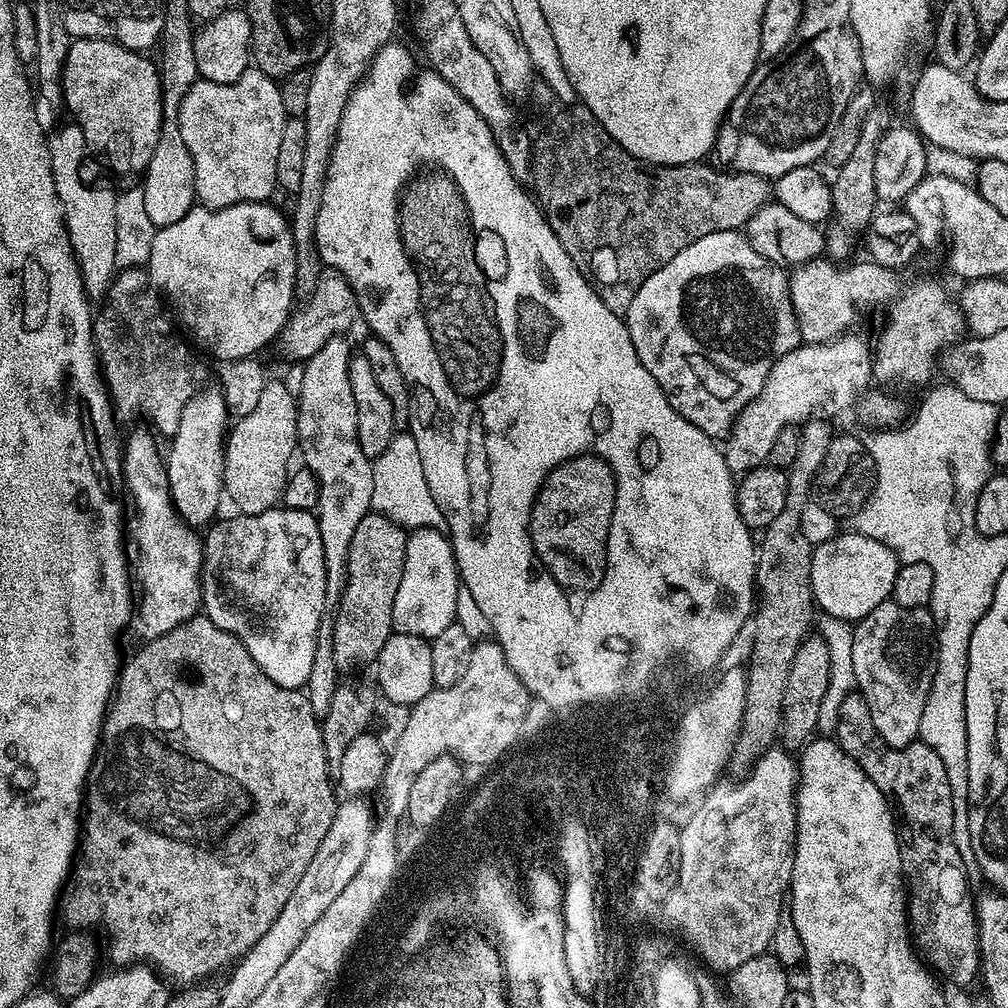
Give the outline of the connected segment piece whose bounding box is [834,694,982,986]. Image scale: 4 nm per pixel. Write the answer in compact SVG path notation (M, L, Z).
M851 694L842 702L834 739L842 751L868 775L870 782L874 782L878 790L882 790L882 794L888 797L898 813L900 819L898 835L906 885L908 923L910 935L919 955L941 977L944 975L947 983L970 985L971 980L975 976L979 977L982 972L980 929L976 926L973 897L968 897L968 872L964 869L967 868L966 861L958 854L958 846L954 846L954 802L950 794L950 782L946 778L946 766L942 766L942 758L938 758L938 754L934 754L934 750L930 750L930 746L926 746L923 742L913 742L905 748L889 748L874 730L868 701L859 694Z

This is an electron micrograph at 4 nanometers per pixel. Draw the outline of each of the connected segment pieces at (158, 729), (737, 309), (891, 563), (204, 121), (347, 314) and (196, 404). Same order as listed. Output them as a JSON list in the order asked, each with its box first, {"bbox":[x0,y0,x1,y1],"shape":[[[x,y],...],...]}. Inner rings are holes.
[{"bbox":[58,614,338,986],"shape":[[[197,614],[184,624],[175,624],[161,637],[141,643],[139,647],[141,648],[129,660],[127,657],[123,661],[108,710],[104,713],[104,722],[100,726],[100,743],[96,745],[96,753],[88,771],[86,787],[82,797],[82,827],[78,833],[78,851],[74,857],[74,867],[70,873],[70,887],[61,895],[58,901],[58,916],[59,919],[61,916],[72,927],[69,928],[72,930],[96,930],[92,928],[101,928],[108,935],[108,956],[116,963],[114,965],[140,966],[145,964],[155,969],[161,977],[167,978],[169,981],[172,979],[174,983],[180,984],[176,986],[195,986],[207,981],[211,972],[220,972],[223,968],[225,970],[231,969],[270,930],[270,926],[274,926],[274,920],[278,918],[278,914],[282,914],[282,906],[286,906],[286,902],[290,902],[290,894],[294,894],[294,886],[298,886],[298,880],[302,878],[302,874],[306,874],[306,868],[310,866],[314,854],[318,854],[318,848],[322,846],[322,840],[326,838],[326,834],[334,822],[338,792],[334,787],[333,773],[332,776],[328,773],[330,765],[322,742],[322,724],[312,711],[307,695],[298,688],[278,686],[278,682],[274,682],[269,678],[260,669],[258,662],[254,662],[254,658],[250,658],[250,650],[246,650],[246,646],[242,646],[242,642],[238,638],[234,638],[234,634],[214,626],[214,622],[209,616]]]},{"bbox":[626,231,802,438],"shape":[[[739,231],[706,234],[702,238],[698,238],[698,242],[690,242],[690,246],[686,246],[686,250],[674,254],[674,258],[670,258],[670,262],[666,262],[666,266],[662,266],[662,270],[650,274],[650,278],[646,278],[646,282],[642,282],[638,294],[634,294],[634,302],[630,302],[626,313],[630,342],[634,342],[634,350],[642,362],[642,366],[646,366],[646,370],[650,370],[650,374],[654,374],[654,382],[658,382],[658,386],[662,386],[670,406],[674,406],[674,410],[678,410],[678,414],[682,414],[682,418],[694,422],[694,426],[698,426],[698,430],[702,430],[707,436],[713,438],[727,437],[741,410],[751,400],[755,400],[756,395],[762,390],[777,358],[790,354],[802,343],[794,306],[790,302],[788,293],[788,276],[780,273],[763,256],[764,254],[761,249],[754,247],[748,241],[747,235],[741,234]]]},{"bbox":[811,530,900,622],"shape":[[[850,530],[848,532],[849,532],[848,534],[843,534],[843,532],[839,533],[832,539],[827,540],[826,543],[817,544],[813,547],[812,558],[811,558],[811,590],[815,605],[819,609],[821,607],[824,610],[822,612],[826,616],[832,616],[834,618],[838,618],[844,621],[855,622],[857,620],[861,620],[871,610],[876,609],[878,605],[884,603],[885,600],[891,597],[894,586],[894,580],[897,577],[897,570],[899,568],[900,561],[898,560],[897,556],[893,554],[893,551],[890,550],[889,547],[886,547],[884,543],[880,543],[876,539],[872,539],[869,536],[862,535],[854,530]]]},{"bbox":[177,67,284,208],"shape":[[[249,67],[238,78],[238,82],[219,84],[197,78],[180,103],[177,122],[181,126],[183,141],[190,150],[196,175],[195,199],[205,208],[229,208],[235,204],[254,204],[269,199],[272,191],[277,191],[276,167],[278,166],[278,146],[282,143],[284,96],[273,77],[259,68]]]},{"bbox":[278,274,358,362],"shape":[[[339,274],[321,275],[310,300],[311,302],[308,303],[316,304],[306,305],[301,312],[299,309],[294,318],[289,319],[288,323],[284,325],[284,329],[280,331],[278,337],[281,354],[289,356],[290,359],[297,360],[297,362],[306,361],[314,354],[318,354],[318,350],[322,350],[322,346],[326,346],[326,342],[331,336],[347,333],[347,328],[358,320],[356,296],[352,293],[352,287],[347,280]]]},{"bbox":[166,387,230,529],"shape":[[[201,387],[186,402],[178,430],[170,438],[172,449],[166,452],[168,493],[176,507],[176,513],[189,528],[201,529],[201,521],[208,525],[209,513],[216,504],[217,489],[224,485],[224,446],[230,428],[230,413],[219,387]]]}]

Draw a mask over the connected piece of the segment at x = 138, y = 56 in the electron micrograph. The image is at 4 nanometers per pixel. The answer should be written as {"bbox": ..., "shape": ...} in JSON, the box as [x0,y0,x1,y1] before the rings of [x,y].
{"bbox":[60,38,164,177],"shape":[[[76,38],[69,46],[60,79],[64,91],[63,107],[72,111],[71,119],[80,127],[82,134],[86,134],[91,155],[100,156],[101,162],[120,176],[139,177],[143,173],[153,157],[163,124],[164,98],[160,90],[160,74],[157,65],[153,61],[151,64],[144,56],[147,55],[117,44],[115,40]]]}

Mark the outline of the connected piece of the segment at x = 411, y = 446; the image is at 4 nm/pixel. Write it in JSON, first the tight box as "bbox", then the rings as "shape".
{"bbox":[371,434,444,530],"shape":[[[410,434],[400,435],[393,435],[388,449],[373,463],[374,494],[371,511],[384,513],[405,530],[439,529],[444,524],[444,516],[438,510],[438,502],[434,502],[434,496],[430,494],[430,486],[426,486],[416,439]]]}

